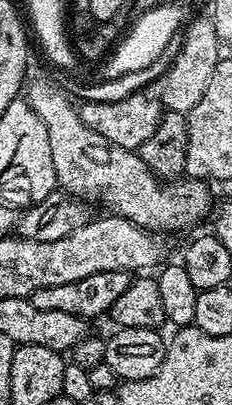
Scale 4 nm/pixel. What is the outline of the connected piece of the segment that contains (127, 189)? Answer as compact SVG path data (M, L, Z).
M45 80L31 84L27 88L27 99L35 114L43 118L43 126L47 126L57 183L68 195L86 202L98 200L105 207L102 209L127 218L135 226L154 234L185 232L200 220L210 219L215 199L209 193L210 185L206 181L178 178L169 183L162 182L136 151L107 142L107 138L95 134L95 130L85 125L78 105L72 99L69 101L55 85Z

